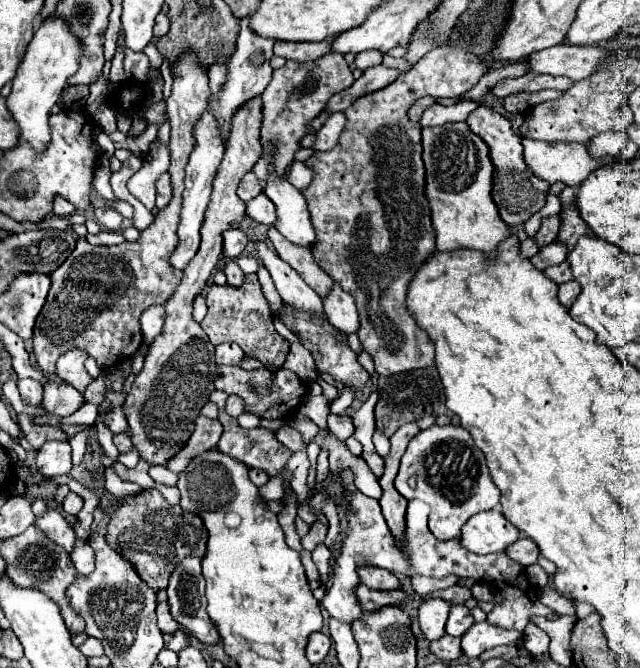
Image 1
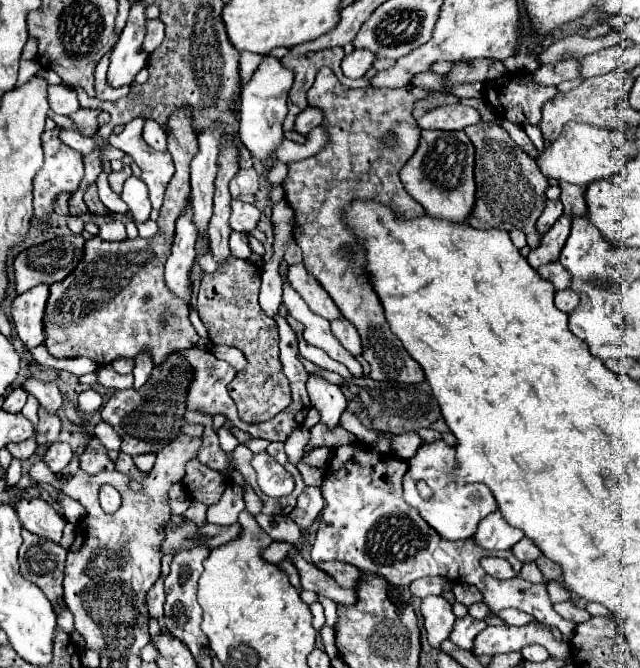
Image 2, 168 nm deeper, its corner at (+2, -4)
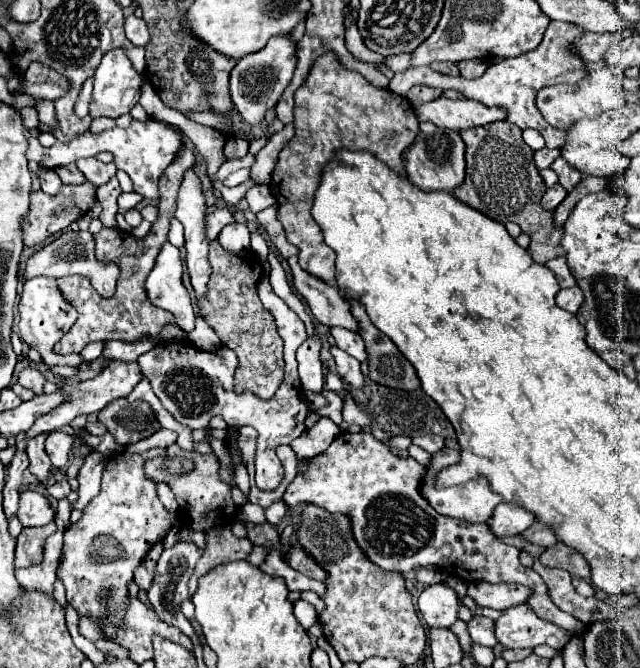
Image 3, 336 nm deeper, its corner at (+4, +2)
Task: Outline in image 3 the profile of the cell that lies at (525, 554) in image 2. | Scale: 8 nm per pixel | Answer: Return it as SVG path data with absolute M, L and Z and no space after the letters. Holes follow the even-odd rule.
M534 523L532 527L528 527L522 535L520 535L524 541L532 543L532 545L540 545L540 547L550 547L556 543L556 537L554 533L544 525L544 523Z

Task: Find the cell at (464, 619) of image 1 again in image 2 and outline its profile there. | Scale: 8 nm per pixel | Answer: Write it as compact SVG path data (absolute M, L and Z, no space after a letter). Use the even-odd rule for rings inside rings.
M464 617L464 619L458 619L454 623L454 631L450 635L450 639L462 647L462 649L472 649L474 647L474 639L476 639L476 633L480 633L482 629L486 629L486 621L478 621L474 617Z

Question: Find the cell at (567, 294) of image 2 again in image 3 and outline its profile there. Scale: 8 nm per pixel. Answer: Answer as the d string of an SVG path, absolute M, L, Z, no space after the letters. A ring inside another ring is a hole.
M574 285L574 287L568 287L568 289L560 289L558 291L558 295L556 295L556 303L562 307L562 309L566 309L566 311L570 311L570 313L576 313L578 311L578 307L582 305L582 291Z

